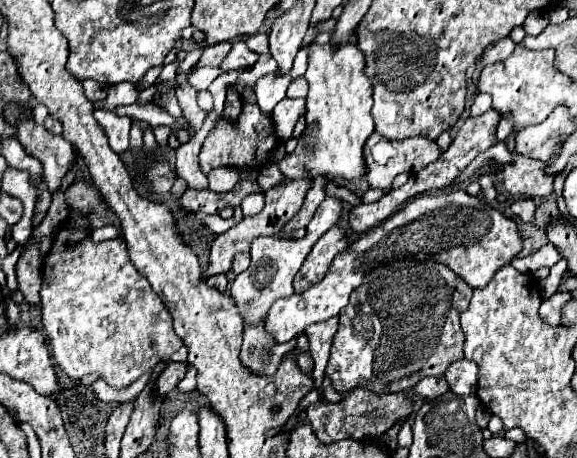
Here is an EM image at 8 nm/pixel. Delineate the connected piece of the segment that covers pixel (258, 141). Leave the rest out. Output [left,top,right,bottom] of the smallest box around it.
[199,104,279,174]

